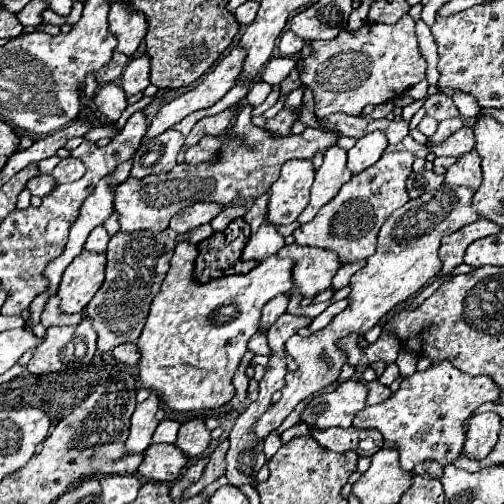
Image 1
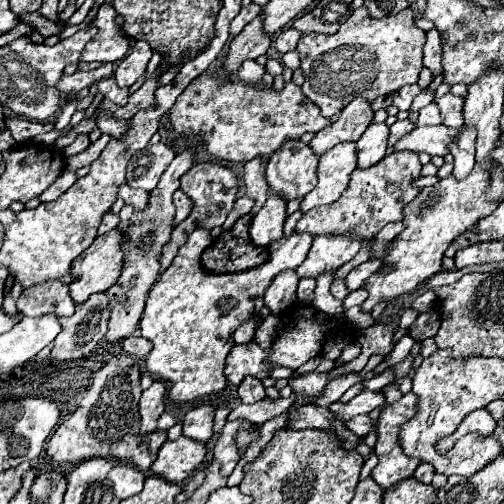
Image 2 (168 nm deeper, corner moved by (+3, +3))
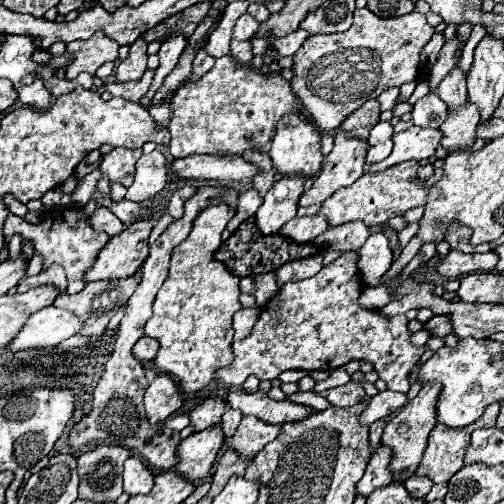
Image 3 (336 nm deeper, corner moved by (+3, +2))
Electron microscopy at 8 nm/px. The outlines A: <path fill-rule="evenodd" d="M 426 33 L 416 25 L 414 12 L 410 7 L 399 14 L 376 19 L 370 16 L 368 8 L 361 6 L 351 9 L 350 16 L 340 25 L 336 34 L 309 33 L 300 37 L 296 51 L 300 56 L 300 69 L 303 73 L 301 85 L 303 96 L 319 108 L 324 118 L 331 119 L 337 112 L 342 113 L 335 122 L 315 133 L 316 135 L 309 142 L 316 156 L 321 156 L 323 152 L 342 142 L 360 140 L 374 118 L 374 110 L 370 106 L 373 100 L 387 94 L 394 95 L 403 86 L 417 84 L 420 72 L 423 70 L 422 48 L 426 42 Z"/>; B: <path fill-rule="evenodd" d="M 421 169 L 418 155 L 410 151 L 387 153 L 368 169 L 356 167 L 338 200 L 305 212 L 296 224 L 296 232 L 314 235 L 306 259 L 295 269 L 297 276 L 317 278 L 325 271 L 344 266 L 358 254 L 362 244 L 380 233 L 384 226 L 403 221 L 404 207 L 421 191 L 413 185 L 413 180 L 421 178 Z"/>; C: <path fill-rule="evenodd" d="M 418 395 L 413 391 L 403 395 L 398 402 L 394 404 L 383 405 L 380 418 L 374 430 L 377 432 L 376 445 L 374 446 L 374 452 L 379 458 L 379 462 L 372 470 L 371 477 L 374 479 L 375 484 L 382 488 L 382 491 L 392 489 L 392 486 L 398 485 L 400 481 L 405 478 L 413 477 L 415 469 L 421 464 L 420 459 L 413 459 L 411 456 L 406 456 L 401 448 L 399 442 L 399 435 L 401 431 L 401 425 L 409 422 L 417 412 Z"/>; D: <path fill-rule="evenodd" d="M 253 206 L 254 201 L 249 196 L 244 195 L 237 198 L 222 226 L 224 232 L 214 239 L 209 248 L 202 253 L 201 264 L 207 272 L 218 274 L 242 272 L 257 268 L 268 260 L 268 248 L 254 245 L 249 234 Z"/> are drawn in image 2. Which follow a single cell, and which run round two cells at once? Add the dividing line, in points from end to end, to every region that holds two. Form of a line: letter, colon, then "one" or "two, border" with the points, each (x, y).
A: two, border (370, 102), (366, 98), (358, 96), (352, 99), (341, 111)
B: two, border (314, 237), (321, 234), (349, 232), (363, 242)
C: one
D: two, border (250, 214), (245, 213), (230, 228), (224, 231)

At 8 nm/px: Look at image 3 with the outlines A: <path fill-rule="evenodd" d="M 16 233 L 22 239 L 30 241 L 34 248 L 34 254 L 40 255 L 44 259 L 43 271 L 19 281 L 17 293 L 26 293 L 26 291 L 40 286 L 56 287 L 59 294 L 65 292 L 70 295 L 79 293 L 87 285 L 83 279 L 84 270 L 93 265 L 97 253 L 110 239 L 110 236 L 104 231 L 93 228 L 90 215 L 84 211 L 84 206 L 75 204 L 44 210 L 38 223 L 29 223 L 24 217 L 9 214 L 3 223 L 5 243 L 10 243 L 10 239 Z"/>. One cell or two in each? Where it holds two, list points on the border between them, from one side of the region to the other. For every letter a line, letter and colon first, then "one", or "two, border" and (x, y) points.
A: two, border (43, 270), (53, 263), (57, 264), (64, 271), (67, 291)

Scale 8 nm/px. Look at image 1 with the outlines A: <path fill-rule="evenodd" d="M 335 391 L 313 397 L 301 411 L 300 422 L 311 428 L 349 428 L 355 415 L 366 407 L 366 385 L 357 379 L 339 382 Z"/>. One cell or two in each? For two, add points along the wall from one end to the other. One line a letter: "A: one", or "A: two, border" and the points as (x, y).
A: one

